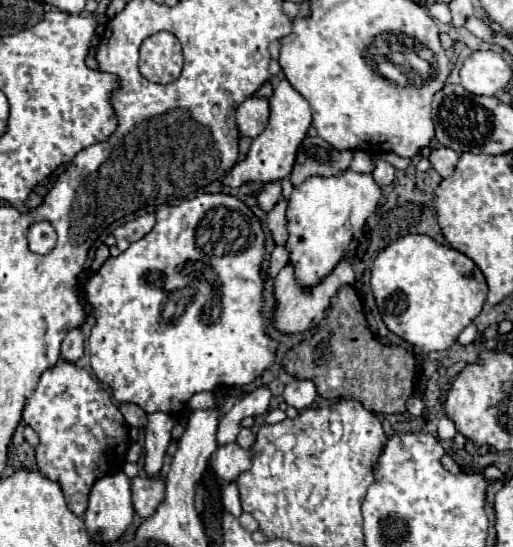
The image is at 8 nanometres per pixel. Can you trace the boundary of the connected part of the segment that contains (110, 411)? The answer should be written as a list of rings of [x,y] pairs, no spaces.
[[[63,361],[63,363],[59,363],[51,369],[47,369],[41,375],[33,397],[25,403],[23,421],[29,427],[33,427],[39,435],[39,445],[35,447],[35,459],[37,459],[39,471],[47,479],[57,481],[61,485],[61,489],[65,493],[65,499],[67,499],[67,507],[75,515],[81,517],[87,509],[87,495],[89,495],[91,485],[101,475],[119,471],[123,461],[125,461],[129,435],[127,435],[127,425],[125,425],[125,419],[123,419],[121,411],[113,403],[111,395],[99,385],[99,381],[91,373],[87,373],[85,369],[81,369],[73,363]]]

